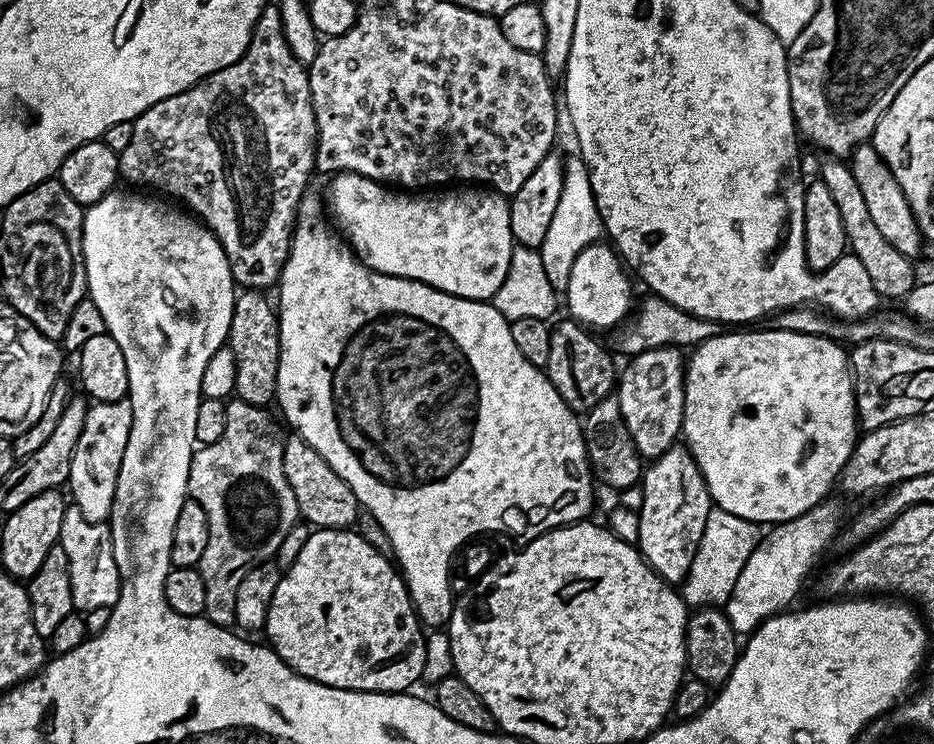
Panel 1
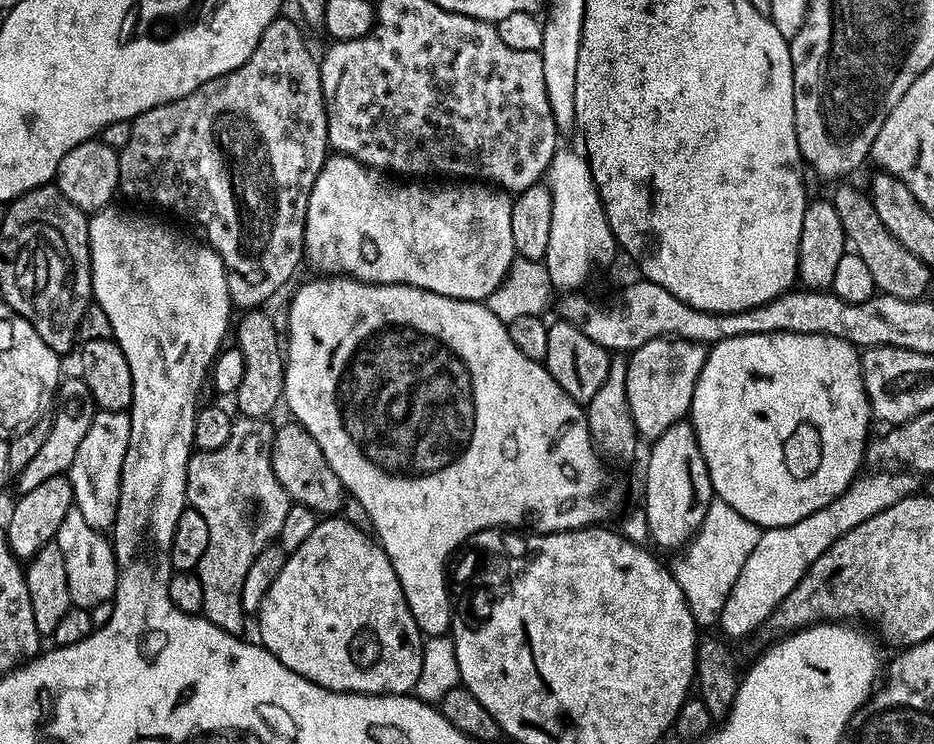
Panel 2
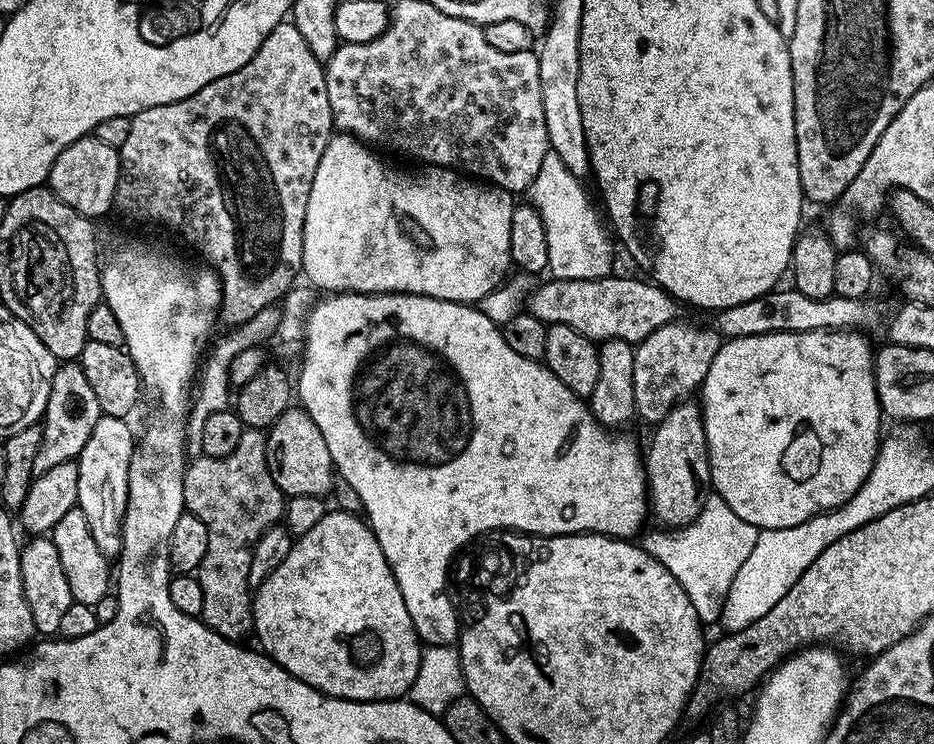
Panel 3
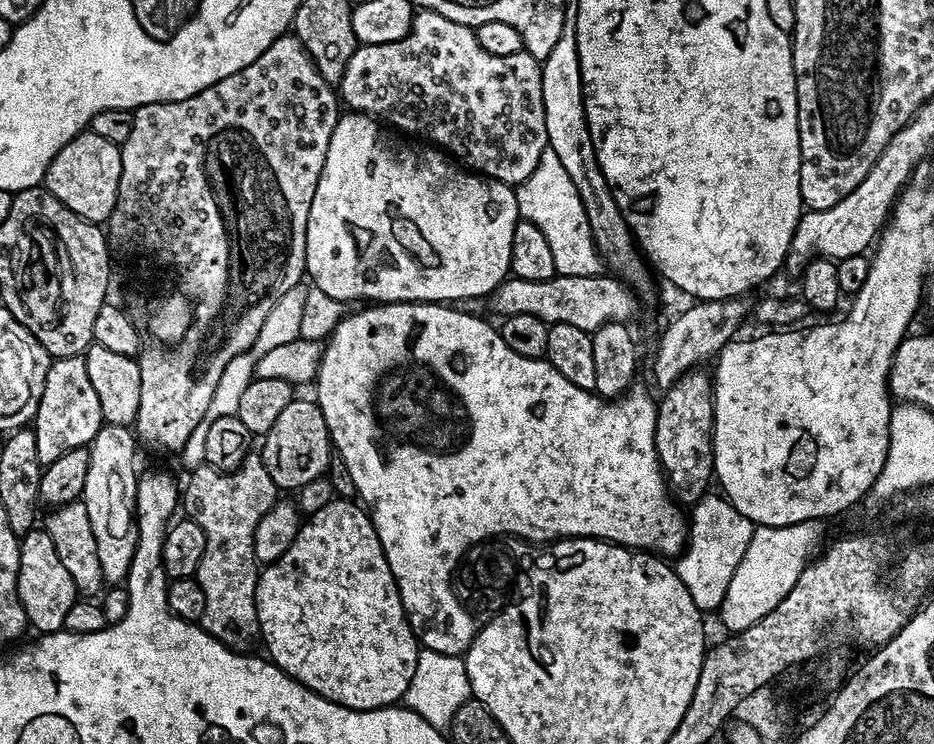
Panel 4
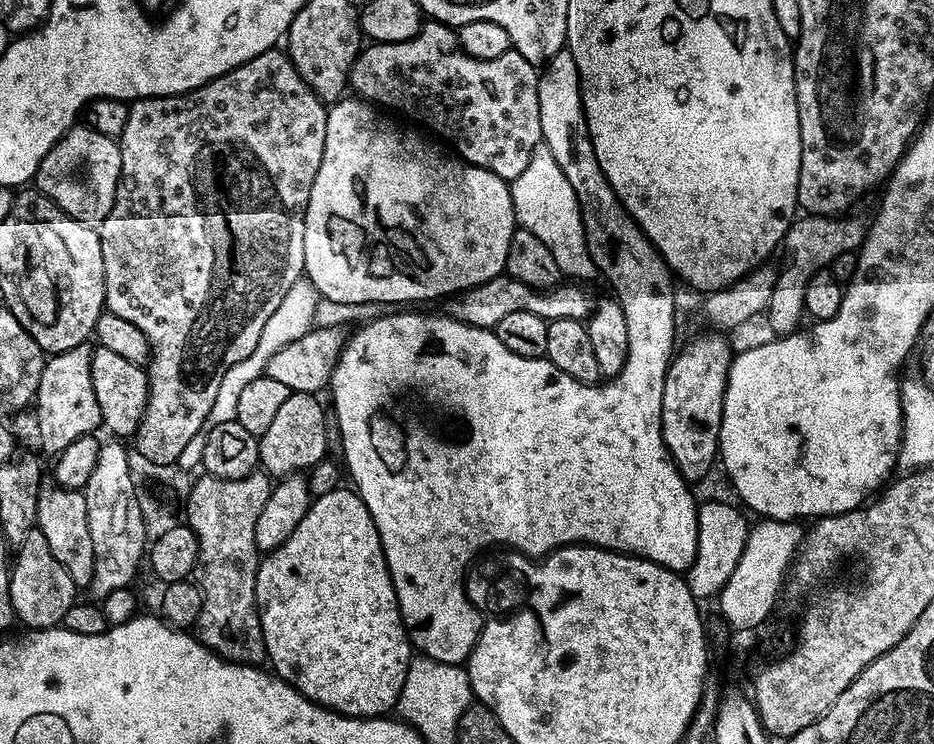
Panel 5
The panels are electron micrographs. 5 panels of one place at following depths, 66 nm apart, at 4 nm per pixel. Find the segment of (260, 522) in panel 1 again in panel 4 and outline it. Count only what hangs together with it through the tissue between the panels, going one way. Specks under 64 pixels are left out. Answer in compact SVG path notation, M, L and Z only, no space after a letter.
M249 454L233 472L219 472L217 468L199 466L192 472L188 485L182 488L182 508L185 508L187 519L198 522L202 526L202 534L206 534L206 550L202 550L202 562L198 562L195 579L202 586L202 594L206 594L206 610L202 610L202 618L198 621L218 642L222 642L235 652L251 653L255 644L261 643L260 623L256 613L256 582L258 565L254 554L254 530L258 522L275 506L278 489L274 478L266 474L266 466L258 454Z

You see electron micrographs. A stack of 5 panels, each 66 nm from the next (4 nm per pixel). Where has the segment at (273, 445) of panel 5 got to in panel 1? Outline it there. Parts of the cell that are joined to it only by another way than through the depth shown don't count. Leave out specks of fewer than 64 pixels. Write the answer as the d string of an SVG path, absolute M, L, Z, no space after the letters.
M292 434L285 439L282 454L282 470L286 470L286 482L290 482L290 490L294 490L294 498L298 502L301 517L313 529L346 528L351 529L356 523L356 516L361 510L356 501L354 490L334 474L332 467L301 436Z

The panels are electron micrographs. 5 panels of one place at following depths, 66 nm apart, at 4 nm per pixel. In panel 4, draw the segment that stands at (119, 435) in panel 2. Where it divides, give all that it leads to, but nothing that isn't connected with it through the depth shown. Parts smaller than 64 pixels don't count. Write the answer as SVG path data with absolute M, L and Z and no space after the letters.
M105 424L88 448L90 470L86 470L82 499L86 514L90 514L90 530L94 530L98 562L108 586L127 581L136 549L136 448L138 441L133 429L122 424Z

